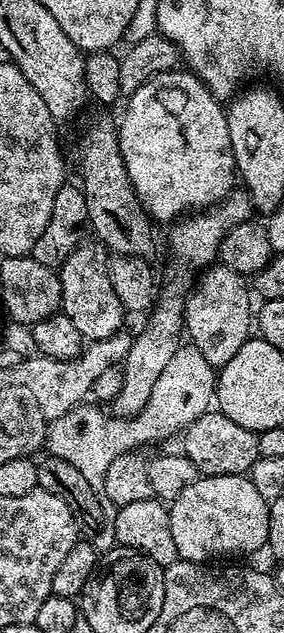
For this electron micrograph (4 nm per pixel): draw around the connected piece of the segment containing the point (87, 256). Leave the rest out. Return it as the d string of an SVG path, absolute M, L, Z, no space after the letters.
M82 247L79 251L71 250L70 256L66 259L66 264L60 267L60 278L62 281L62 306L61 314L68 317L68 321L72 321L72 325L76 325L76 329L80 329L83 340L97 341L99 339L107 339L109 335L123 330L122 315L124 316L124 308L120 297L116 297L116 289L110 280L110 268L107 260L102 260L102 255L94 247Z

